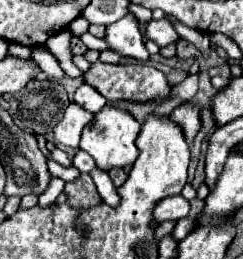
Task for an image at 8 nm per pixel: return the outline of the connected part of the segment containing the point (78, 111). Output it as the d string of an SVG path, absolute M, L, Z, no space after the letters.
M69 104L63 120L55 126L55 138L69 148L77 148L79 146L79 138L81 138L81 130L93 120L93 114L83 110L77 104Z

